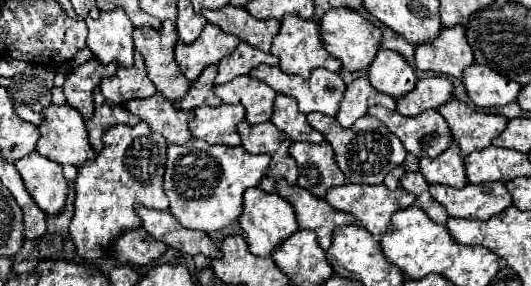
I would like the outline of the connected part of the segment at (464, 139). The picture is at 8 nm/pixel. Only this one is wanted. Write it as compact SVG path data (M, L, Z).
M451 99L445 105L441 105L439 113L447 121L451 135L461 149L461 157L467 157L473 151L489 147L491 141L507 125L507 119L503 115L471 109L459 99Z

